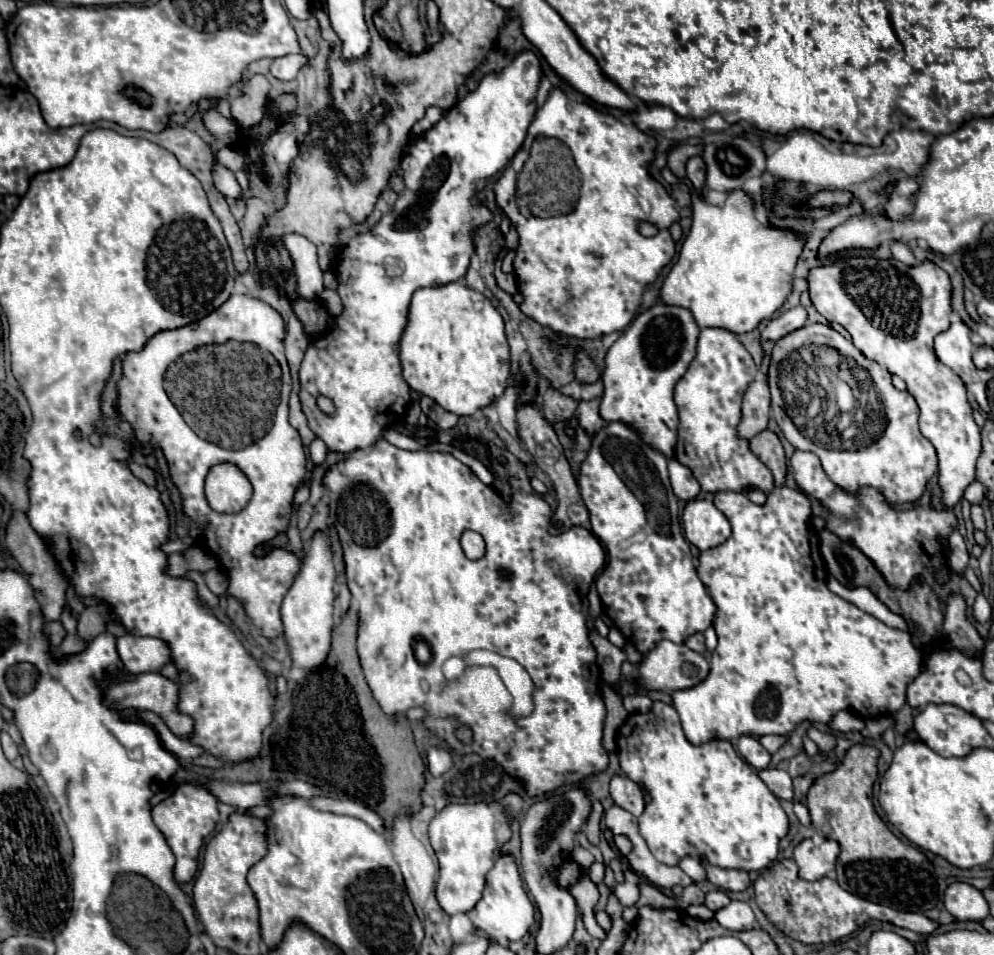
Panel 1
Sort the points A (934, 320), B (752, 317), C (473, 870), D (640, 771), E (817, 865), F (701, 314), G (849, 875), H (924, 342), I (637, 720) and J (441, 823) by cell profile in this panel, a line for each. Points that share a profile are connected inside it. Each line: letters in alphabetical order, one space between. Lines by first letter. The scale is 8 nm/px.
A H
B F
C J
D I
E
G

